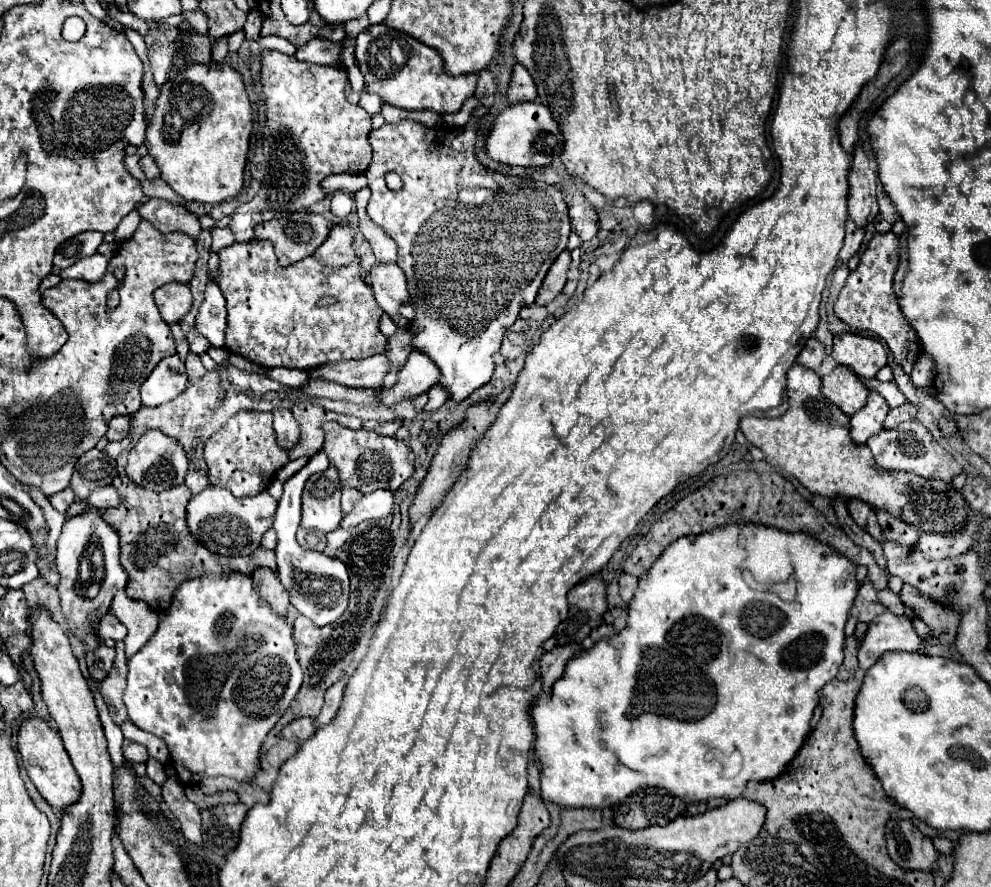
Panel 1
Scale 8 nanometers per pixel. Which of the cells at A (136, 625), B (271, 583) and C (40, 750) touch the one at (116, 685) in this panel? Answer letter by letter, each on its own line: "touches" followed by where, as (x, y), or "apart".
A: touches (124, 649)
B: apart
C: apart

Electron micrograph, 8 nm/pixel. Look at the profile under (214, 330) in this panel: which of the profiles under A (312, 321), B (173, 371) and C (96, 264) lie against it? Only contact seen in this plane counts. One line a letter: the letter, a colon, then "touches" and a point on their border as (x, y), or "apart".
A: touches (226, 311)
B: apart
C: apart

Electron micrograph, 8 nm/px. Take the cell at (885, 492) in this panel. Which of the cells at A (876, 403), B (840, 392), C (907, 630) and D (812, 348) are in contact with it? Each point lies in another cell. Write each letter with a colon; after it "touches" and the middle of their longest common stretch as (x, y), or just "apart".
A: touches (850, 437)
B: touches (831, 400)
C: apart
D: touches (805, 366)

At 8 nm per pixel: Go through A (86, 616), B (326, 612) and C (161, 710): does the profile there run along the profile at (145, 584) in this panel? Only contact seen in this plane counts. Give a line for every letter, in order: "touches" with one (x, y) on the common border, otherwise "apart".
A: touches (119, 547)
B: touches (276, 560)
C: touches (198, 577)

